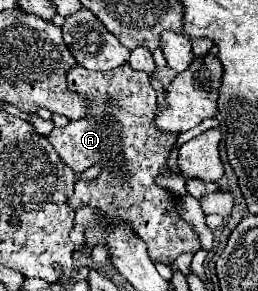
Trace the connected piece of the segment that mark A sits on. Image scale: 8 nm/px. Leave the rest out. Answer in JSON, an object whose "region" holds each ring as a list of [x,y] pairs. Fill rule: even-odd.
{"region":[[[127,62],[107,72],[91,72],[81,66],[71,68],[67,84],[71,90],[89,100],[89,116],[83,120],[71,120],[65,128],[53,128],[47,140],[73,172],[83,172],[93,164],[103,168],[103,172],[93,180],[77,180],[73,196],[67,198],[67,204],[73,210],[81,204],[97,208],[95,220],[85,228],[87,246],[93,248],[95,244],[105,242],[107,228],[119,220],[125,220],[149,246],[149,256],[153,262],[171,264],[181,252],[195,252],[201,244],[195,230],[175,212],[175,196],[155,184],[155,176],[167,172],[165,160],[179,134],[163,132],[155,126],[157,92],[153,90],[151,80],[153,74],[133,70]],[[105,98],[115,98],[121,108],[105,106]],[[99,214],[105,214],[101,226],[97,226]]]}

